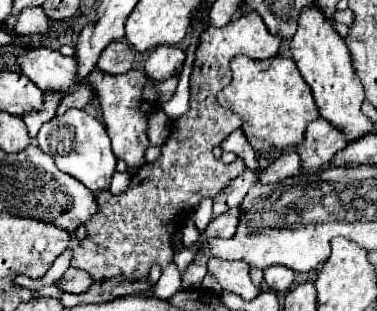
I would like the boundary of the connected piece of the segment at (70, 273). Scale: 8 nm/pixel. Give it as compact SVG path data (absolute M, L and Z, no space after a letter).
M69 268L69 270L63 274L63 278L59 280L59 284L63 286L65 292L83 294L85 290L89 290L89 284L93 284L93 278L89 278L89 274L85 274L85 270Z

